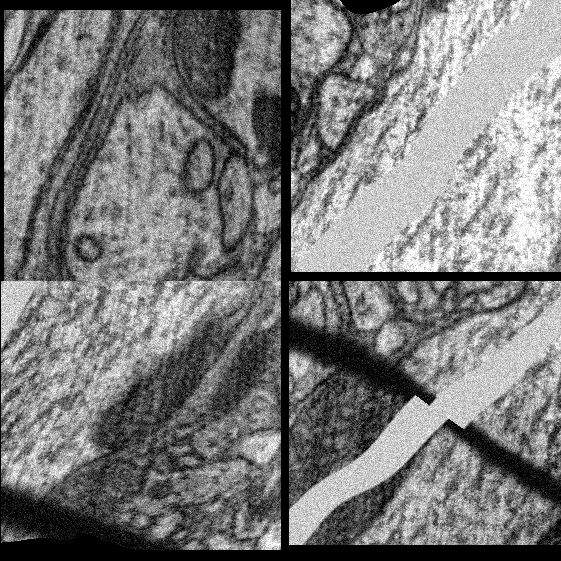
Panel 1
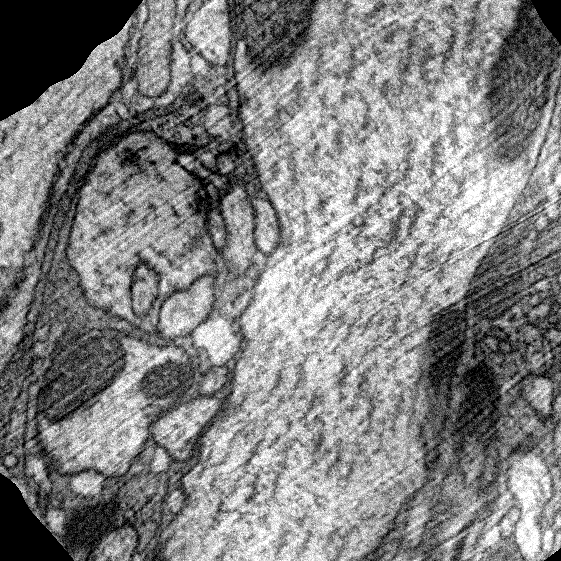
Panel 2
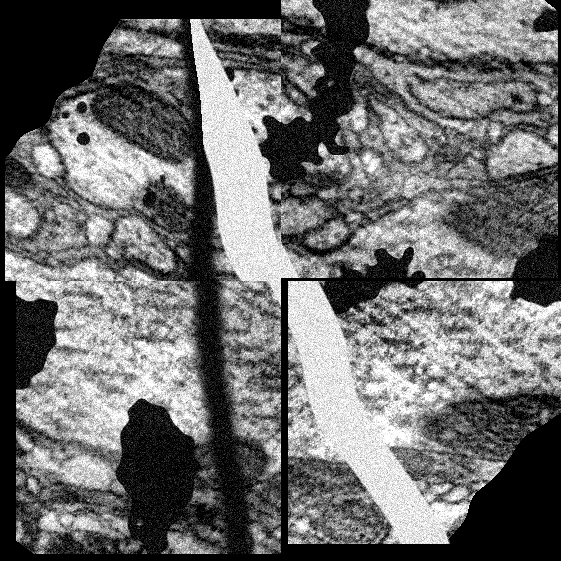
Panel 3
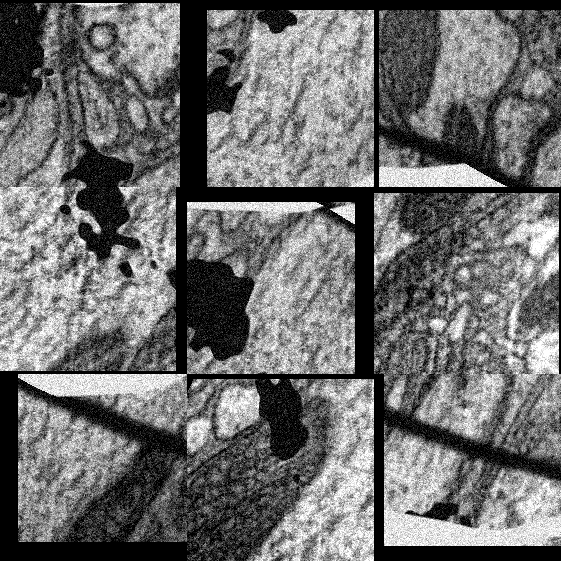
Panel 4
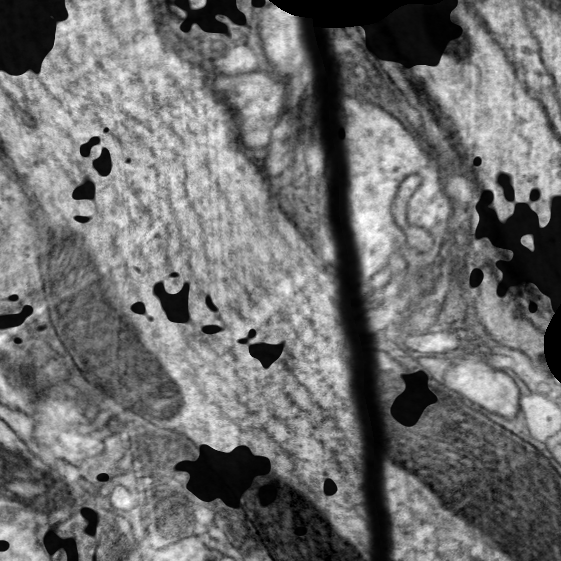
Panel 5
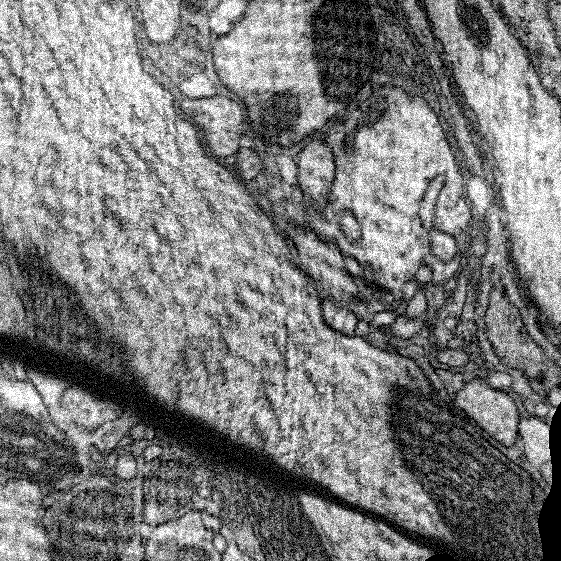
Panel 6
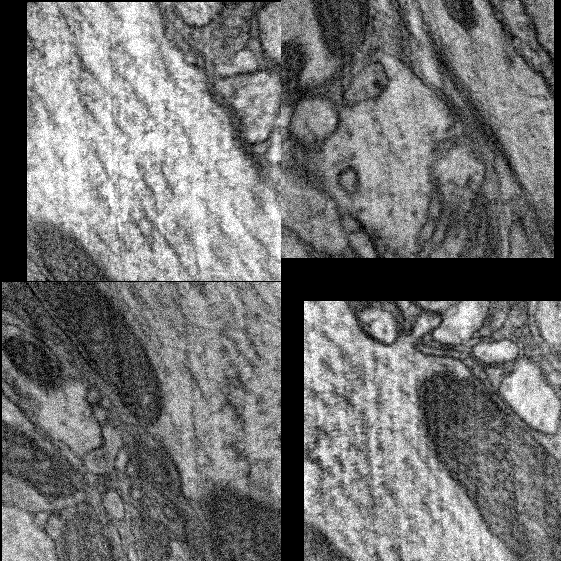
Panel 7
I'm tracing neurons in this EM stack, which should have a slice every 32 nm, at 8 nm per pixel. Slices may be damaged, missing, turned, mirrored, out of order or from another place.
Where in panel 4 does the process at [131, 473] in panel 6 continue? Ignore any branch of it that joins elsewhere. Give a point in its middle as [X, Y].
[455, 332]

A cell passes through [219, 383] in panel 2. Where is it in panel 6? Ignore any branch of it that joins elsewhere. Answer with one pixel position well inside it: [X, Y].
[249, 162]

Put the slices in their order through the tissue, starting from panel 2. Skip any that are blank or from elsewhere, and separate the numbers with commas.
2, 1, 4, 3, 6, 5, 7

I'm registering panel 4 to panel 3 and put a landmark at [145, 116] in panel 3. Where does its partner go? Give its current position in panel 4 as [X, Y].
[405, 40]

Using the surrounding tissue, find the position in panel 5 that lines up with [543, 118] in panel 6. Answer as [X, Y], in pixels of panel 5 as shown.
[528, 124]

